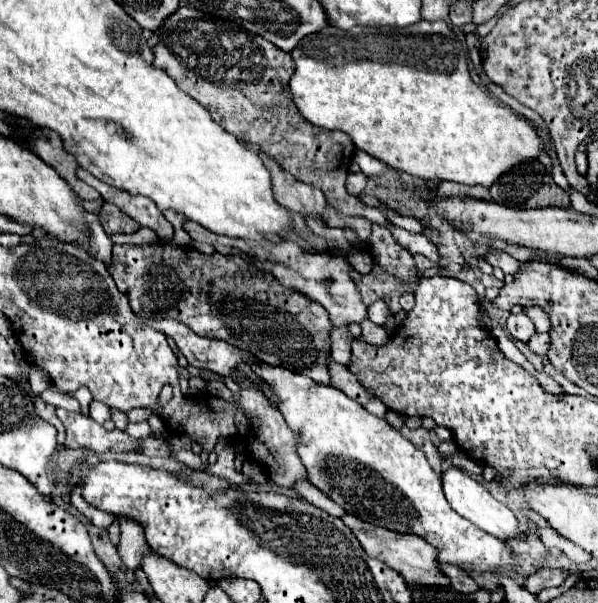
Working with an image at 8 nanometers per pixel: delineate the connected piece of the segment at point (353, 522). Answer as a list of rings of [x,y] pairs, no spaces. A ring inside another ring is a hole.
[[[348,513],[342,517],[342,521],[352,529],[352,533],[356,535],[356,539],[360,541],[360,545],[364,547],[364,551],[366,551],[370,557],[380,559],[380,561],[384,561],[390,569],[398,571],[410,587],[412,587],[412,585],[436,585],[436,587],[446,587],[446,585],[448,585],[448,577],[442,575],[440,569],[438,569],[436,549],[432,549],[432,545],[428,545],[422,537],[388,531],[388,529],[384,529],[384,527],[364,525],[364,521],[360,521],[358,517],[352,517],[352,515],[348,515]]]

